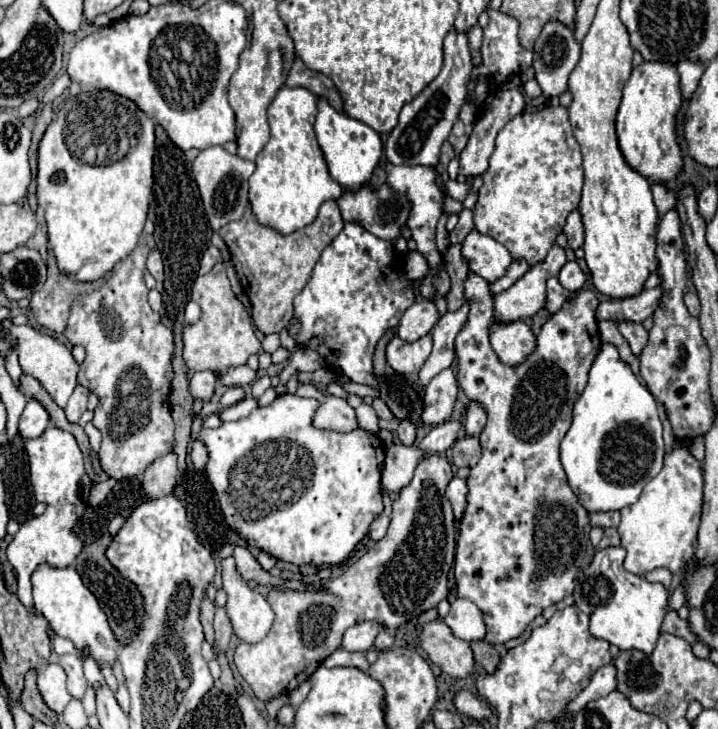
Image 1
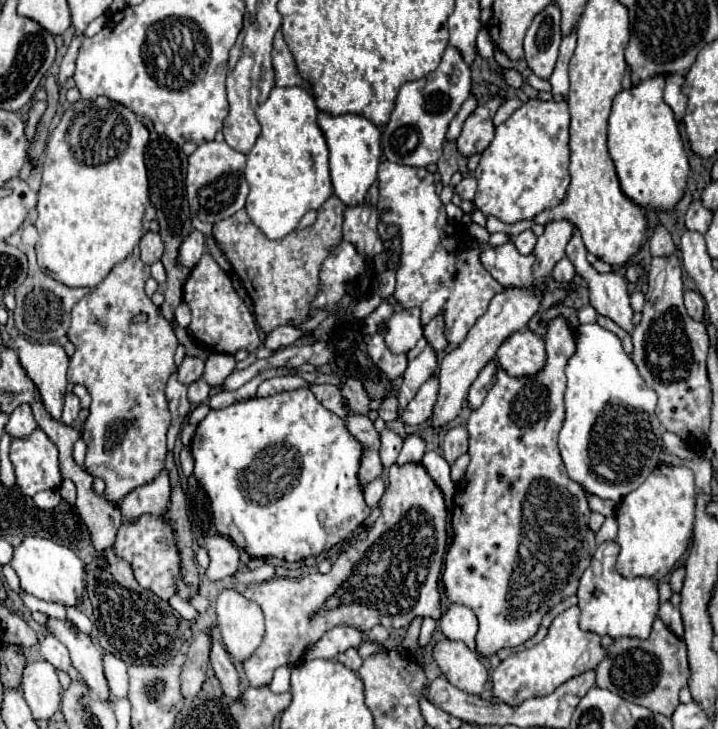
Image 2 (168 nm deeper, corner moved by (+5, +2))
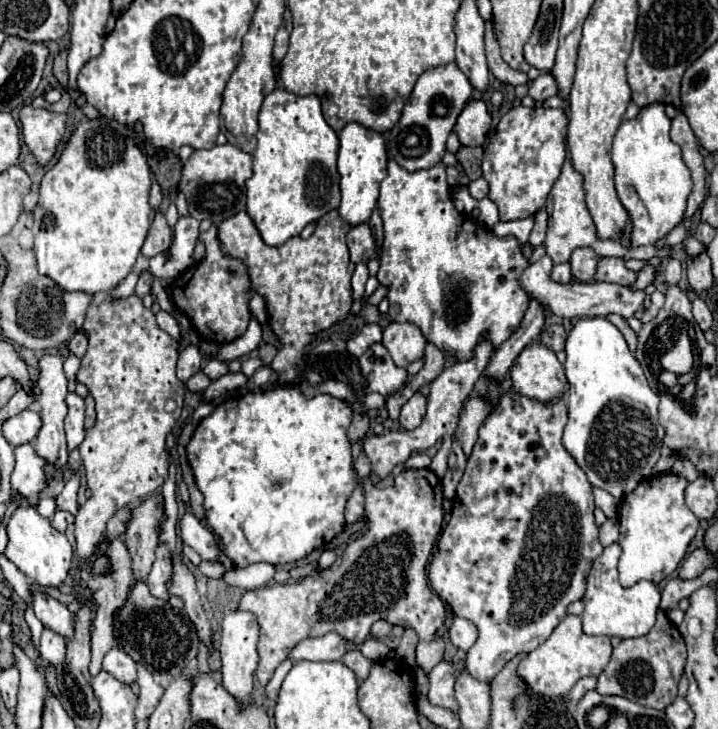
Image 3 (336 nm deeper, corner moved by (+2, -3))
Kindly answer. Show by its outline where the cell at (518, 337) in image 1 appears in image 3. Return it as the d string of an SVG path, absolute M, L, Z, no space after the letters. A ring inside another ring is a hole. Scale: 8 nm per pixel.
M532 342L518 354L510 376L518 394L542 404L558 402L568 390L562 364L556 354L540 342Z

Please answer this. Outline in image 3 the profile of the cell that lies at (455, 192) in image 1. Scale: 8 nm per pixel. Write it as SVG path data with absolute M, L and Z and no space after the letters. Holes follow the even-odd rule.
M478 178L478 180L474 180L474 182L470 182L470 194L472 194L472 198L476 198L476 200L482 200L482 198L486 198L488 196L488 182L484 180L484 178Z

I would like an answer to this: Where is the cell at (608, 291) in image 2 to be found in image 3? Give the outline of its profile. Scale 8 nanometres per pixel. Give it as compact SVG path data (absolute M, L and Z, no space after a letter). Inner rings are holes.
M576 248L570 256L572 276L580 282L592 282L600 256L592 248Z

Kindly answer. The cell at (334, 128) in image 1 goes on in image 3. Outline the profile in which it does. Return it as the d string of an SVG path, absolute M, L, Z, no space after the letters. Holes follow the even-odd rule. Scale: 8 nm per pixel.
M360 124L344 126L338 138L340 138L338 172L340 172L340 190L342 190L342 204L338 212L350 226L358 226L362 222L368 222L372 210L376 208L380 182L386 178L386 164L388 164L386 144L380 132L374 132Z

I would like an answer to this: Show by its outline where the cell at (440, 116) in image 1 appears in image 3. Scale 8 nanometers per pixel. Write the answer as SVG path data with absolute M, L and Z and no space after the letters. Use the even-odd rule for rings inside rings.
M454 62L426 70L418 78L412 96L408 98L402 110L402 118L392 128L392 134L388 132L386 136L388 156L410 172L436 166L446 152L446 138L452 132L456 118L462 112L466 100L470 100L470 96L472 96L472 86L464 76L464 72Z

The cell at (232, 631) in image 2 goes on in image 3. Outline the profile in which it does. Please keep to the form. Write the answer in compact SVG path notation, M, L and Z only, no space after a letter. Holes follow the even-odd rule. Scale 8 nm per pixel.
M230 612L224 616L222 622L222 638L220 638L220 658L222 658L222 684L224 688L242 704L252 704L252 690L254 690L254 670L258 666L258 622L256 616L250 612Z

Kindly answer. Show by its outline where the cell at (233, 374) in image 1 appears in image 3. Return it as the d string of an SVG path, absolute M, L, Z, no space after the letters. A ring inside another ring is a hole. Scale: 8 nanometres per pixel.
M210 360L202 366L202 372L210 378L210 380L216 380L224 374L228 374L228 364L226 362L220 362L220 360Z

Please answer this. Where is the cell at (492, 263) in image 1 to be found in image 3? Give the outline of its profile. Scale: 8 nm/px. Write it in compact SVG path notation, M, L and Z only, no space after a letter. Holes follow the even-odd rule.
M542 256L538 262L532 262L522 278L522 288L530 294L530 298L538 300L546 308L550 308L556 316L564 318L586 318L586 316L608 316L608 314L620 314L624 318L630 318L636 314L636 310L642 306L642 300L646 296L644 290L632 290L630 286L614 284L614 282L568 282L558 284L550 280L552 260L550 256Z

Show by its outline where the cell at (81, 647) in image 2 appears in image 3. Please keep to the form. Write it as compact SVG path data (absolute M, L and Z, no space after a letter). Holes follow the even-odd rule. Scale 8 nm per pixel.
M38 590L32 592L32 606L36 616L42 620L42 624L46 628L52 628L54 632L58 632L64 638L70 638L74 628L72 628L72 612L68 610L68 606L60 604L56 598L42 594Z

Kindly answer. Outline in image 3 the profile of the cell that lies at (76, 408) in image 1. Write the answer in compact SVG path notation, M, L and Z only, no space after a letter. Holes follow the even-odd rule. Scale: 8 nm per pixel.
M68 392L66 406L68 414L64 420L64 430L68 438L68 450L74 450L84 440L84 398L76 392Z

